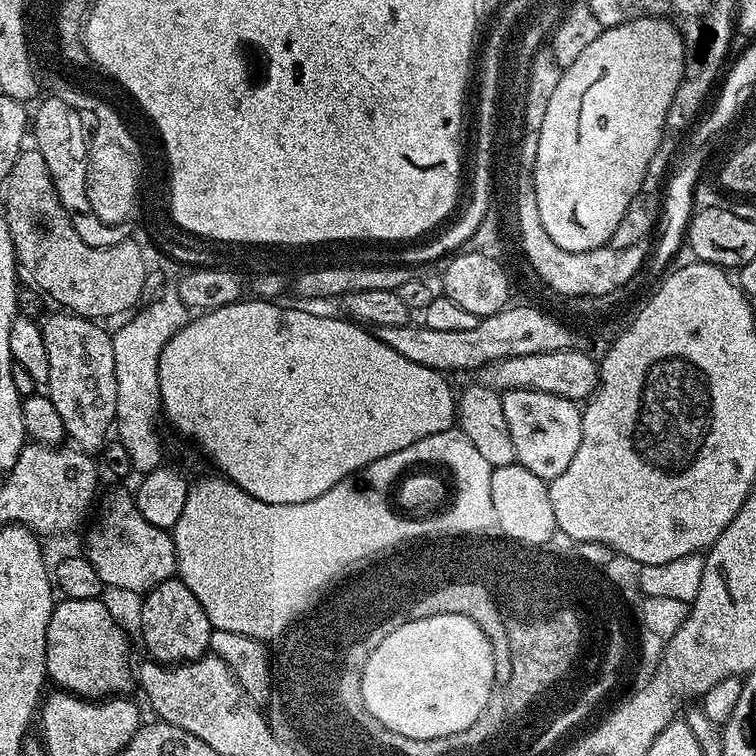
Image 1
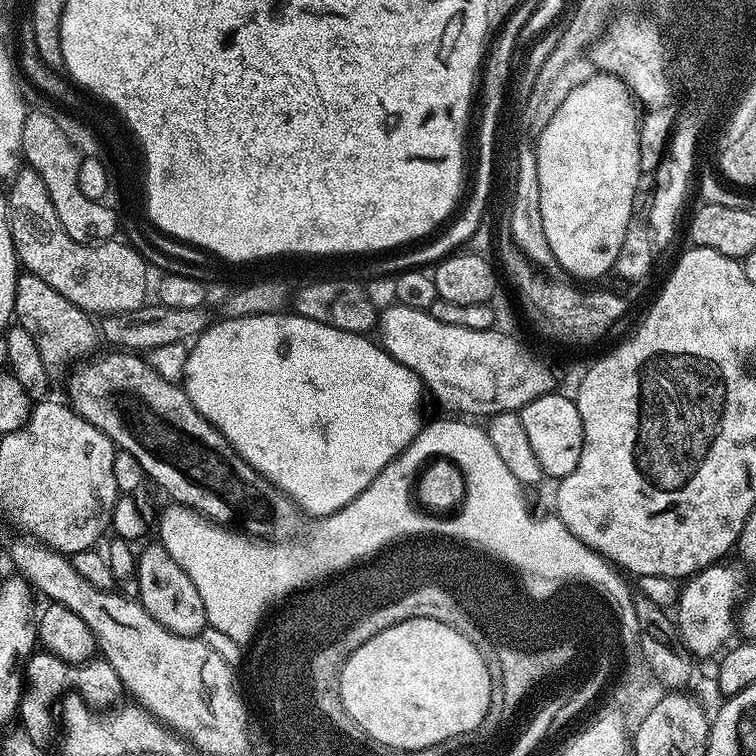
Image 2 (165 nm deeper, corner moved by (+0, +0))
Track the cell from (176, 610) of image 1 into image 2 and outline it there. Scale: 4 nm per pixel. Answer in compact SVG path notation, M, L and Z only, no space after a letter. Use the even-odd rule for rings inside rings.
M153 542L141 554L140 561L136 564L136 584L140 587L138 603L144 607L146 614L150 614L150 618L154 618L154 622L158 622L166 630L179 636L199 637L208 627L206 606L202 604L194 582L190 582L186 570L182 570L182 566L178 566L178 562L170 558L163 544Z

